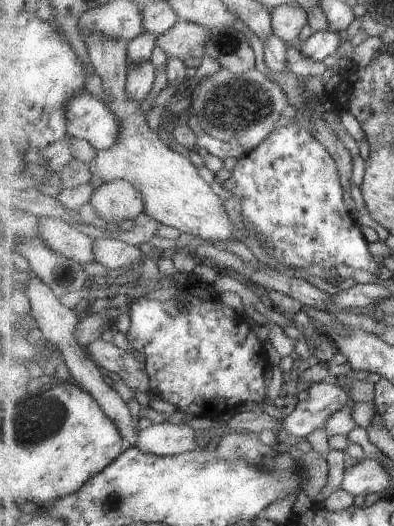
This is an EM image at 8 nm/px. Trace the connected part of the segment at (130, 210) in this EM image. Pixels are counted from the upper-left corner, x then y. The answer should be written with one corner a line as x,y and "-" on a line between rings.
126,180
102,183
95,188
89,204
110,228
125,220
135,220
141,212
145,213
145,198
141,196
141,190

